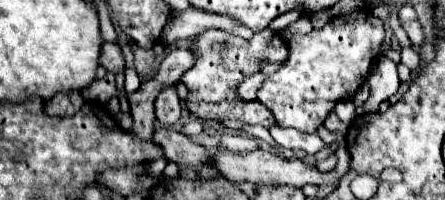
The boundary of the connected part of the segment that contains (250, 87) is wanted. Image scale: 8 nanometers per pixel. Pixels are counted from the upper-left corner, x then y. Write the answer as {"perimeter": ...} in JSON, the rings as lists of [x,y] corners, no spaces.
{"perimeter":[[[253,74],[253,76],[245,78],[245,82],[241,82],[241,84],[237,86],[235,94],[237,94],[241,100],[255,100],[255,94],[257,94],[257,90],[259,90],[259,86],[261,86],[263,80],[265,80],[263,74]]]}

